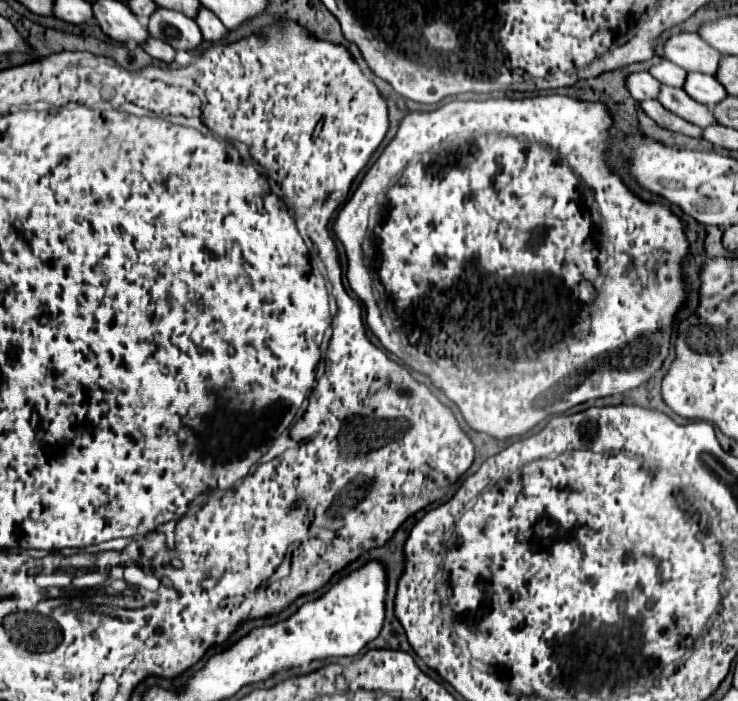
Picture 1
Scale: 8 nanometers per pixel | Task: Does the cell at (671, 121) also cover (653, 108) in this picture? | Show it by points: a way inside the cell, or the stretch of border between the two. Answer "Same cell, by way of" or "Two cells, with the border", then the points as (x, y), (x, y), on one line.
Same cell, by way of (662, 116)

